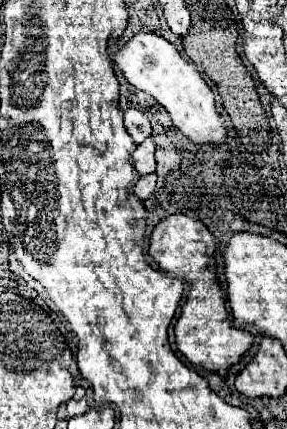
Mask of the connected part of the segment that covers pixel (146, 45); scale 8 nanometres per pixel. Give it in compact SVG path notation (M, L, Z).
M139 32L135 34L127 44L119 46L115 50L113 62L119 66L127 82L135 86L137 90L153 94L153 98L167 110L167 108L177 108L181 102L181 116L185 116L185 128L179 128L191 142L195 144L225 144L227 132L221 116L215 110L215 94L199 74L199 70L189 64L179 50L169 44L163 36L155 36L153 32Z

